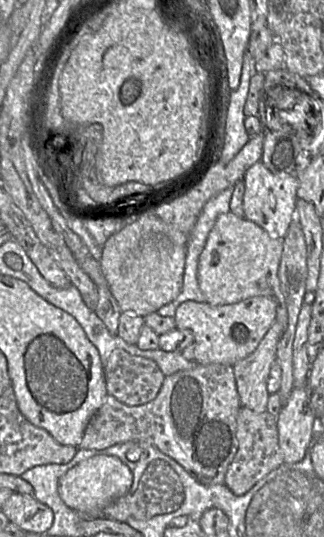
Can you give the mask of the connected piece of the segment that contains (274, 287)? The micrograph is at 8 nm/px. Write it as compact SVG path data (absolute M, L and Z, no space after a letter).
M231 212L221 214L216 219L199 257L198 283L205 296L205 302L213 306L219 306L234 304L254 296L275 298L278 304L276 319L282 324L284 331L288 324L288 313L278 275L282 251L282 239L271 237L260 226L246 218L238 217Z

